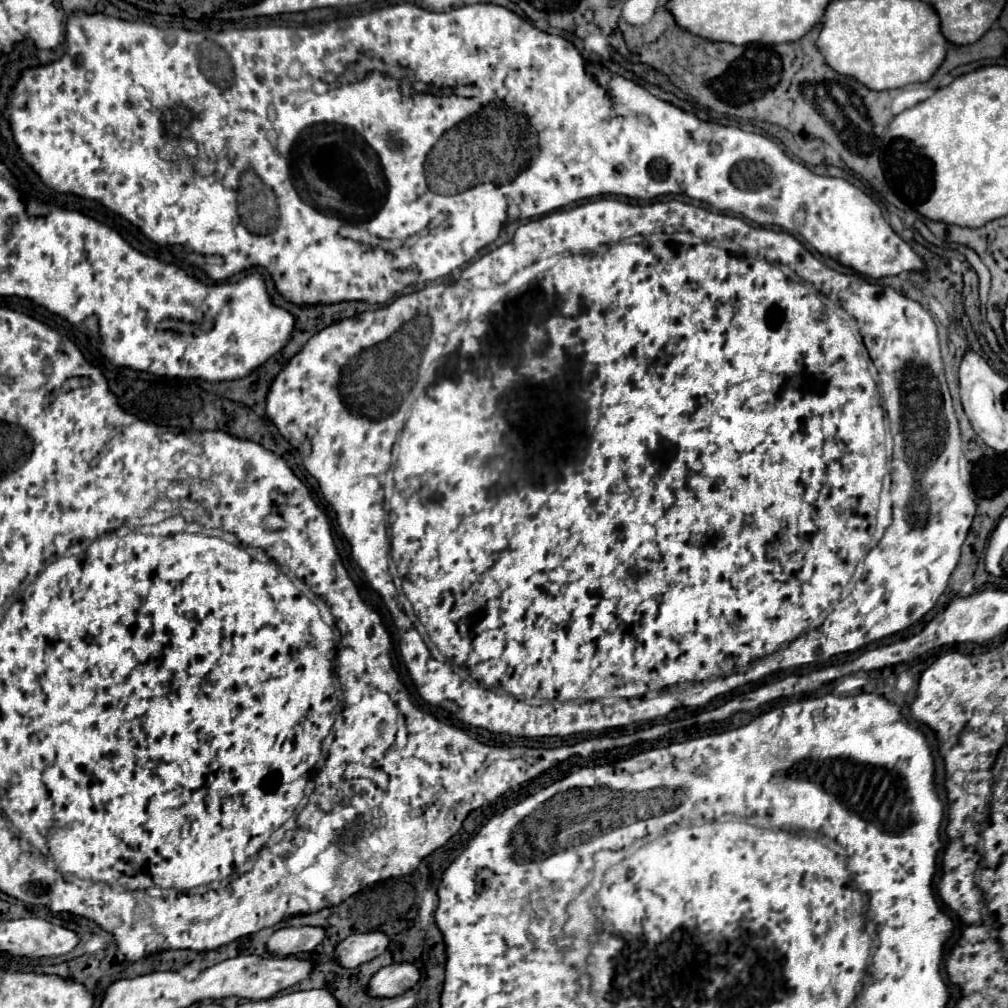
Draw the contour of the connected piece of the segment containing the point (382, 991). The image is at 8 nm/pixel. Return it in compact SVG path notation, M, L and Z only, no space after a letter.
M391 964L381 968L369 980L369 996L373 998L395 998L411 990L419 982L419 970L413 964Z

